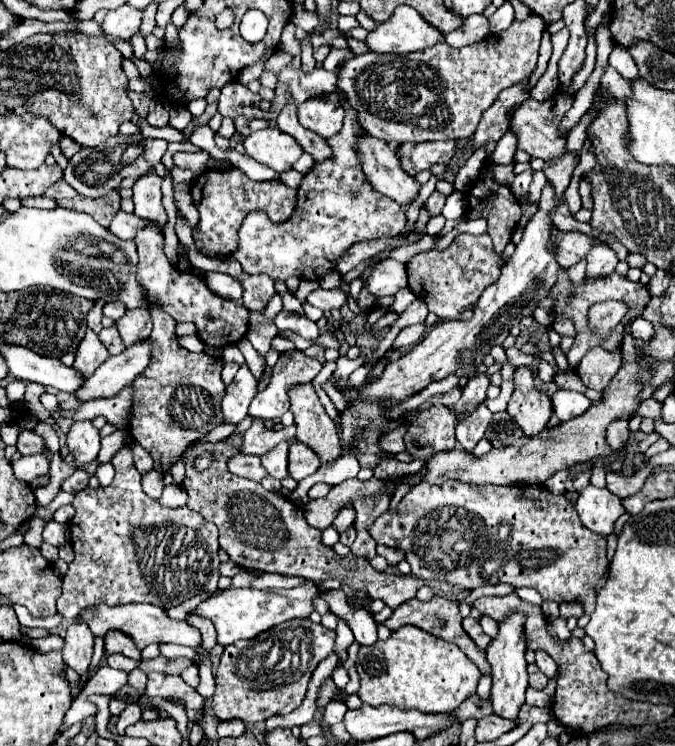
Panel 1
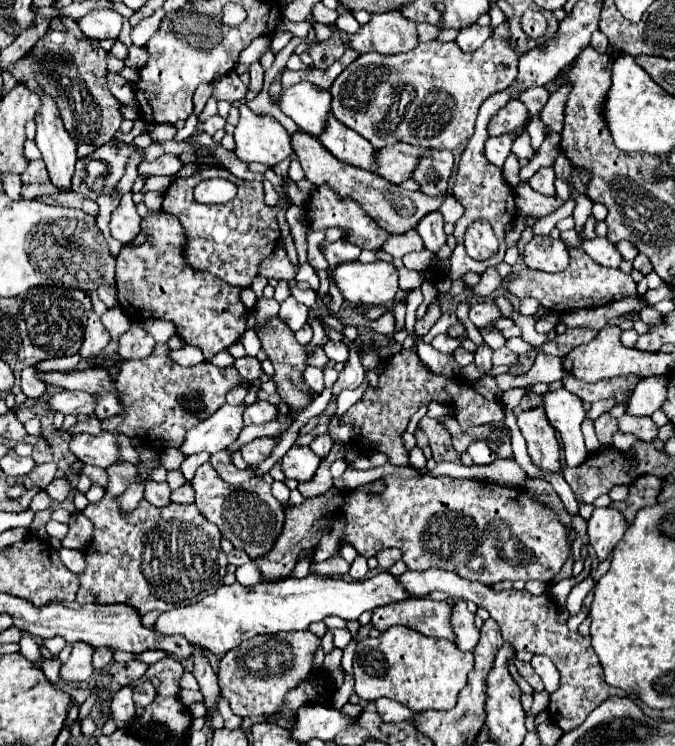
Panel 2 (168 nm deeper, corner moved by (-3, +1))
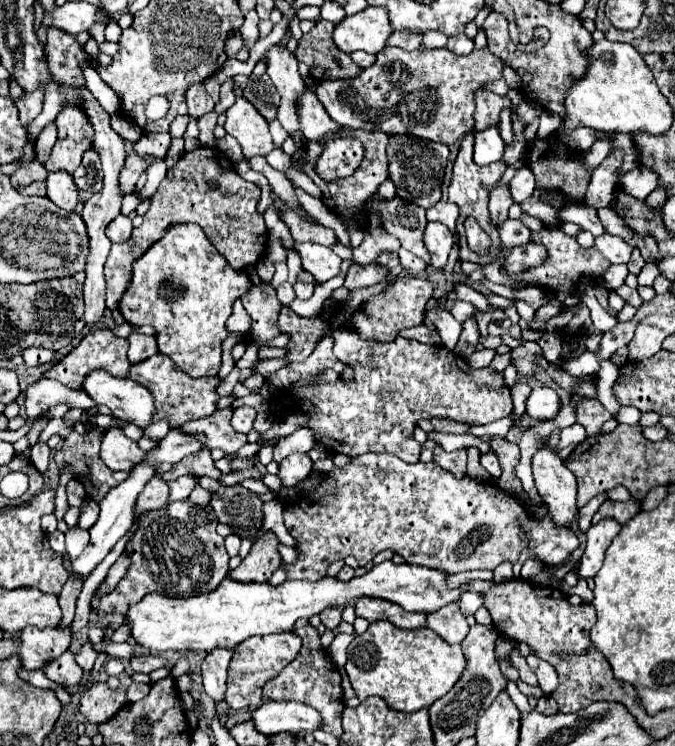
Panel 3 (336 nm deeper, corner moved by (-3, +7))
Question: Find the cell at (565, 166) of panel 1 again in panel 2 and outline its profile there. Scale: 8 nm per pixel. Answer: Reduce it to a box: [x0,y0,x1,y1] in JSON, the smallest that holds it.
[529,167,555,197]

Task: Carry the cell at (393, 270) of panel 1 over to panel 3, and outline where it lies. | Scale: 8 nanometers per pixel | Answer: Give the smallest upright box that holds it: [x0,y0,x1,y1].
[293,243,341,283]

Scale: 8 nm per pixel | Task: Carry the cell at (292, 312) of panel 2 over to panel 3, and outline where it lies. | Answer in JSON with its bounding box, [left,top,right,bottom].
[277,283,295,305]

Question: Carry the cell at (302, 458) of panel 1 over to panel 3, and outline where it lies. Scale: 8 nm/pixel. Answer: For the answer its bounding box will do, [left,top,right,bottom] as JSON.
[277,453,313,487]

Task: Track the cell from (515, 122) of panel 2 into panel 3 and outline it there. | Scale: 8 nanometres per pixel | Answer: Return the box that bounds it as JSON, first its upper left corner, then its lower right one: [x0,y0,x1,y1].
[475,89,511,131]

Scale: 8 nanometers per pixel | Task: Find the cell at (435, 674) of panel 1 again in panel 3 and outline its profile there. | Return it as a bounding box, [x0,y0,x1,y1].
[345,621,465,713]

